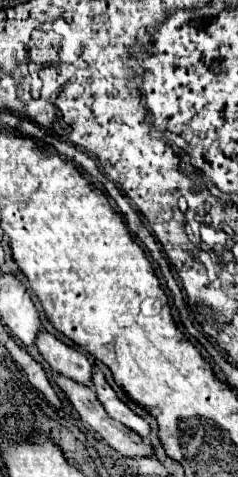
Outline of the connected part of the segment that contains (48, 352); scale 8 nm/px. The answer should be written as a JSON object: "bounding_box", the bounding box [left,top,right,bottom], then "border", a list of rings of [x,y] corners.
{"bounding_box":[34,330,92,386],"border":[[[40,330],[38,338],[34,340],[34,346],[40,350],[42,358],[50,364],[54,372],[60,372],[76,382],[84,382],[86,386],[92,384],[92,364],[78,350],[66,346],[46,330]]]}

